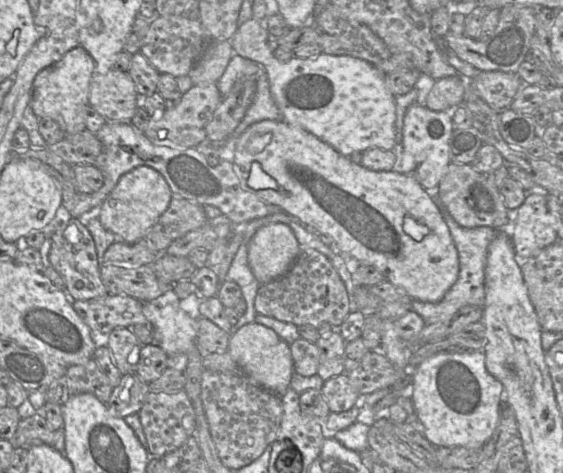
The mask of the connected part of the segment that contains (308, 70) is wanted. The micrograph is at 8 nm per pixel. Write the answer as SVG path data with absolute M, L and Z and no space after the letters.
M253 17L239 25L230 43L236 54L265 70L271 94L286 123L305 129L346 157L370 148L394 148L395 96L386 86L385 73L371 63L353 56L326 53L309 58L293 56L288 61L279 61L270 45L266 19Z

